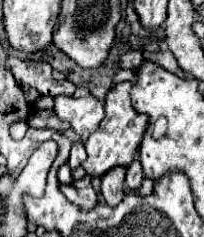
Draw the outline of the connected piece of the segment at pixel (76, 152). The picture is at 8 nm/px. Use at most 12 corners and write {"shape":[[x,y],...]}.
{"shape":[[82,142],[72,144],[70,168],[80,168],[86,160]]}

